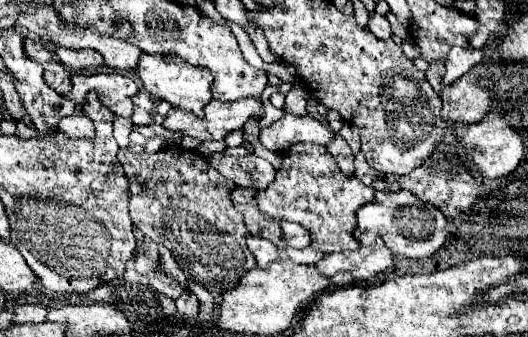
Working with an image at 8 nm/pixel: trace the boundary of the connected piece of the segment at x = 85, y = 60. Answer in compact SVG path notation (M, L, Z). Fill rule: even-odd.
M52 43L56 57L68 65L72 71L82 71L88 67L100 67L102 65L102 55L94 49L70 49L70 47L62 47Z

